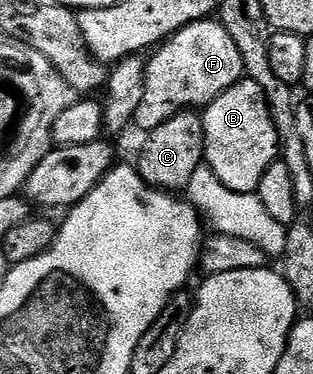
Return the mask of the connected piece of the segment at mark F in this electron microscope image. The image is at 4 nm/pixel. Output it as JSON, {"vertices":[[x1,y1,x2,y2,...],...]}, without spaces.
{"vertices":[[217,19,193,21,174,33,153,55,145,67,143,101,133,115,135,125,142,131,167,123,176,113,200,110,245,77,243,55,239,55,235,39,227,35]]}

